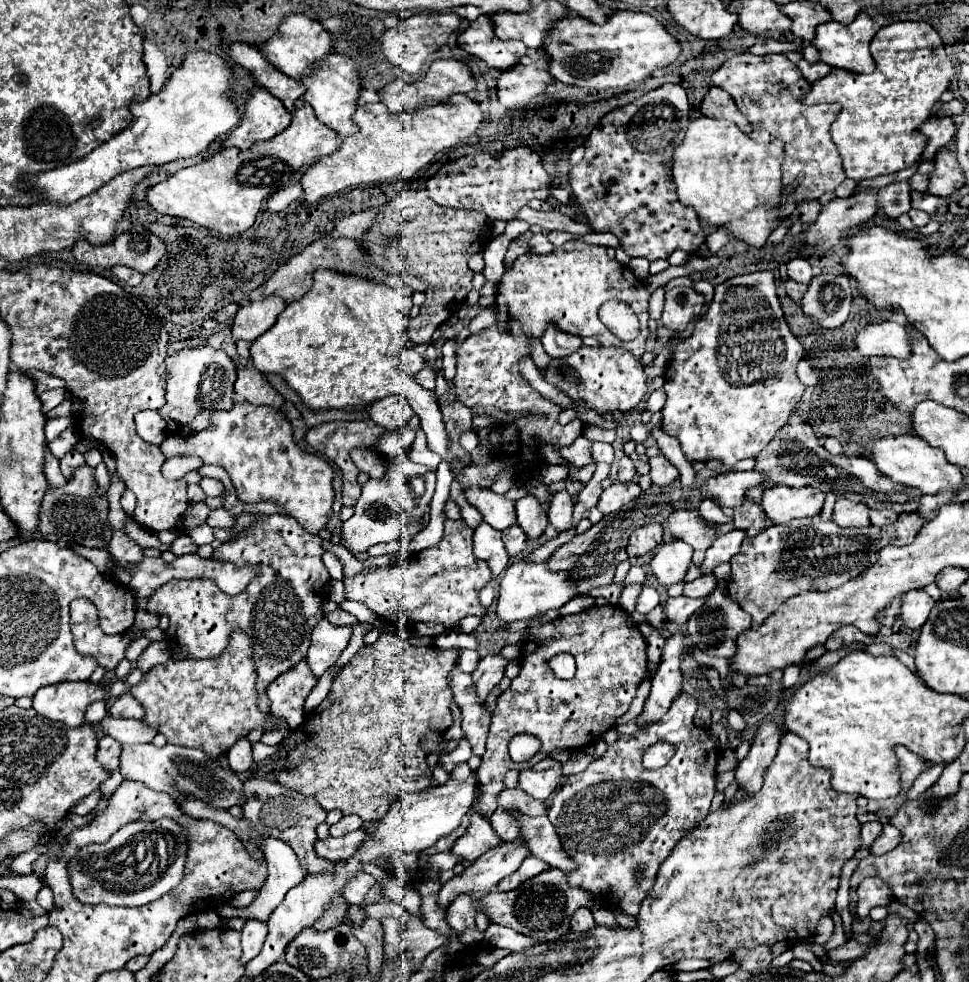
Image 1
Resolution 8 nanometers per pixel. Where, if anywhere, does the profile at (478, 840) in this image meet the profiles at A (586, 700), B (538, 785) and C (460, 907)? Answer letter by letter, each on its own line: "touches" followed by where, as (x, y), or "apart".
A: touches (480, 799)
B: apart
C: apart

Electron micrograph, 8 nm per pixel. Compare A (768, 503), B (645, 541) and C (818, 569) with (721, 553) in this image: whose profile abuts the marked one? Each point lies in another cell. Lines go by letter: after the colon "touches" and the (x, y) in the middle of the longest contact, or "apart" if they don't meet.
A: apart
B: apart
C: touches (738, 550)

